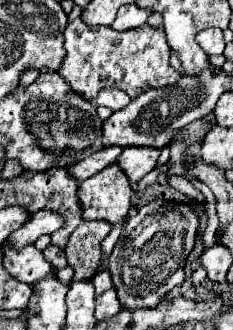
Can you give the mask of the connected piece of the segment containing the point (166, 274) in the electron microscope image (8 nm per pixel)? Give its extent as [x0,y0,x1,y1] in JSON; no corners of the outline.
[108,199,198,309]

